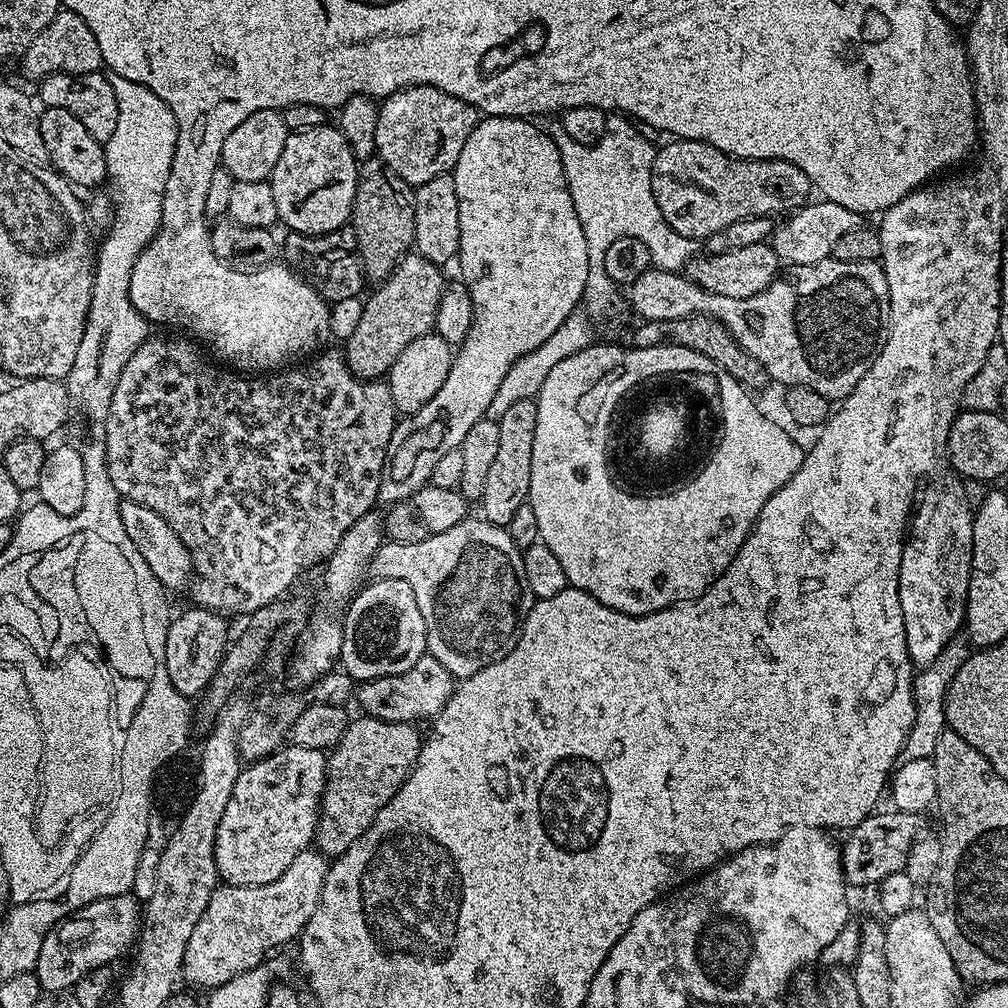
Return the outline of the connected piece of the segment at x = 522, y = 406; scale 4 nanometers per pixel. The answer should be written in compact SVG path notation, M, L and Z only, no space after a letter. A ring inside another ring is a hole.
M535 399L516 402L514 406L508 407L506 414L502 414L500 420L496 421L498 426L498 454L494 463L490 466L490 474L486 477L486 486L482 497L484 504L483 519L492 524L507 526L510 518L518 511L518 506L525 504L530 490L530 454L534 454L534 426L538 426L538 410Z

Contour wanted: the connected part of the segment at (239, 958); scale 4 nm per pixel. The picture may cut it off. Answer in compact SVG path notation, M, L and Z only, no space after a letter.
M309 850L298 854L298 858L294 858L294 862L290 862L290 866L286 866L286 871L279 878L274 878L274 882L266 882L262 886L216 887L214 894L210 894L210 902L206 902L206 910L202 910L202 918L198 918L198 926L194 926L194 934L190 934L190 942L186 942L183 979L188 979L196 988L211 990L264 963L270 954L283 949L280 948L283 944L291 940L293 943L303 932L306 922L310 922L310 914L314 914L318 906L328 866L329 861L323 852Z

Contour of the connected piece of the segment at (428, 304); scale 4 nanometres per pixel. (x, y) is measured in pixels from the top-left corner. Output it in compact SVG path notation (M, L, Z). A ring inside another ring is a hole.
M409 254L398 262L398 266L384 280L375 285L372 297L364 300L362 319L358 321L358 327L354 334L343 345L342 355L348 363L348 368L359 376L361 380L380 380L387 377L388 372L394 366L398 354L414 342L414 338L422 338L427 332L433 331L436 327L436 315L438 314L438 302L442 296L442 290L446 283L441 265L430 262L425 256Z

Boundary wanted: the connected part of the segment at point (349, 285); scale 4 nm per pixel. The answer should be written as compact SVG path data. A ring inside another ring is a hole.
M345 226L327 232L321 236L307 236L301 232L289 231L288 237L282 240L282 256L286 261L287 267L295 270L299 275L304 277L304 281L312 287L326 301L332 304L342 302L342 298L354 298L363 293L366 287L364 278L364 267L360 264L360 249L356 247L356 235L351 226Z

